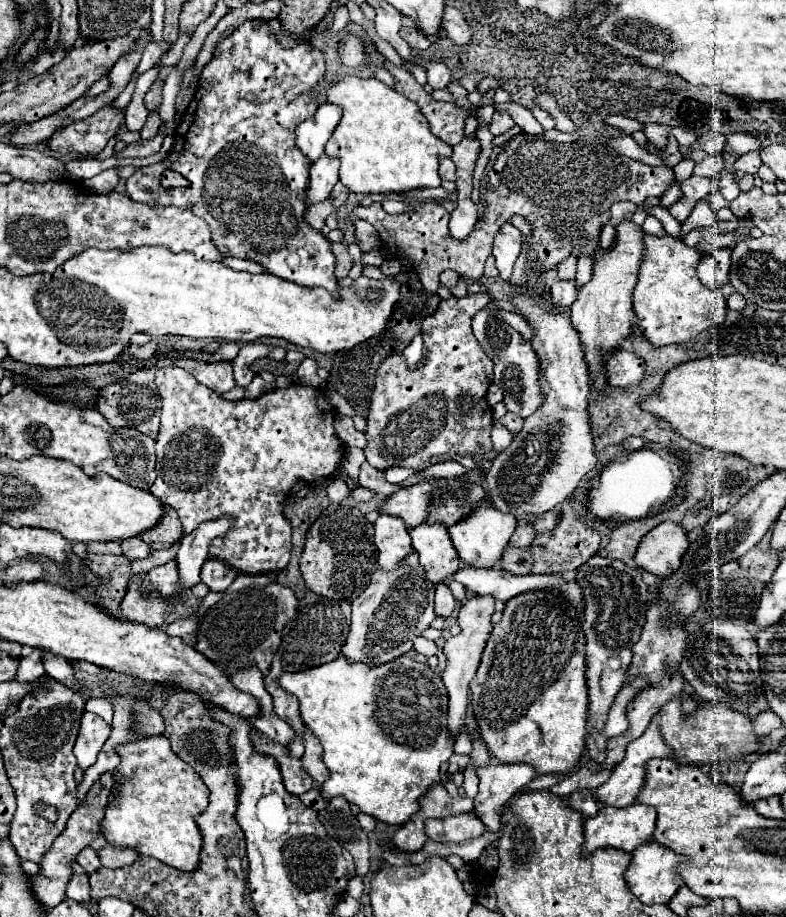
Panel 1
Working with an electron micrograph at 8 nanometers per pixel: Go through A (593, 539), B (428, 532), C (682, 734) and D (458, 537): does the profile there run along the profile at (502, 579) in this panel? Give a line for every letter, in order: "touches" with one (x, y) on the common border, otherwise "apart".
A: touches (527, 574)
B: touches (455, 571)
C: apart
D: touches (479, 567)

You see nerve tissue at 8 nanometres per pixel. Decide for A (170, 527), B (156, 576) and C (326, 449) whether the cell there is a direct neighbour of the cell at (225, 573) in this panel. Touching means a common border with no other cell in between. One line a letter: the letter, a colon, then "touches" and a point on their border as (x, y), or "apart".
A: apart
B: apart
C: touches (225, 562)

